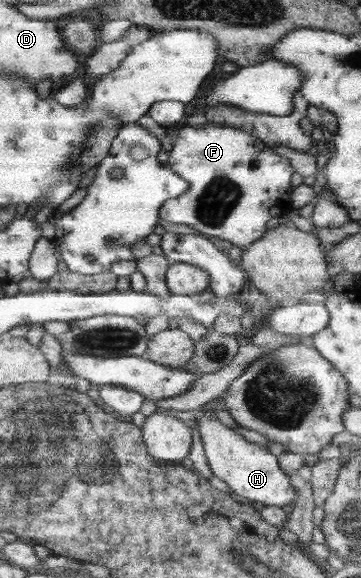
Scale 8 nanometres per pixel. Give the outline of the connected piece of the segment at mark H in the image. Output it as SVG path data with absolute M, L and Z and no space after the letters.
M210 405L202 408L197 417L204 453L213 475L225 481L234 496L241 500L257 501L264 506L288 505L295 497L295 487L289 475L280 469L277 456L264 446L247 441L240 433L222 425L216 415L218 412L215 406Z

